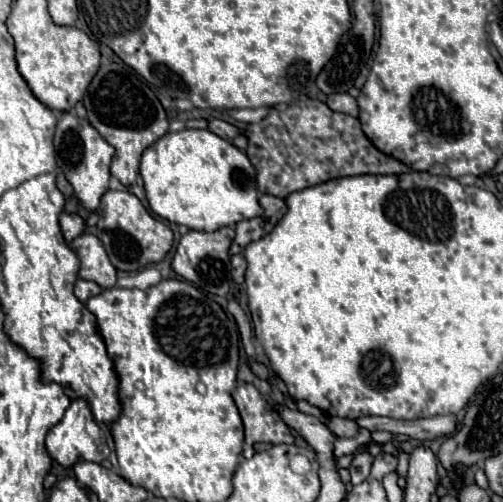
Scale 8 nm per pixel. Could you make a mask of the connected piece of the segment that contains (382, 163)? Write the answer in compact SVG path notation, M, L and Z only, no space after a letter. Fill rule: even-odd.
M317 99L297 101L287 109L271 109L261 123L251 123L243 135L257 147L261 157L257 165L257 187L261 193L269 193L285 199L287 195L325 183L333 177L349 175L401 175L407 173L407 165L381 153L361 131L359 119L335 113Z

